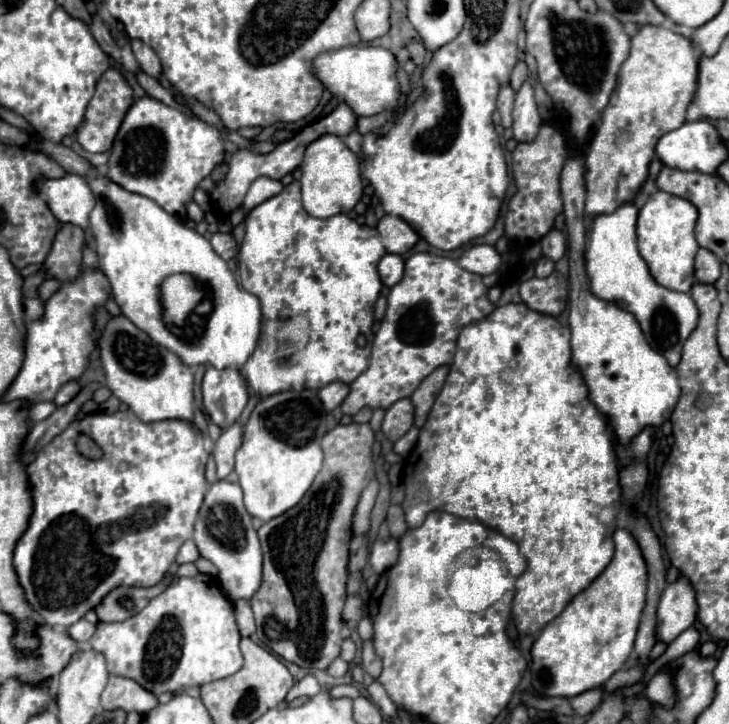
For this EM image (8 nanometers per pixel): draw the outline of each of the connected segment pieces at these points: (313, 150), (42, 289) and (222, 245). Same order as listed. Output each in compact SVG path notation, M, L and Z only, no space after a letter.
M322 135L314 143L310 143L300 169L302 169L300 177L302 205L312 217L326 219L338 213L348 213L362 197L364 185L360 177L360 161L336 135Z
M55 279L45 280L40 287L38 288L38 296L41 300L48 300L53 293L55 293L58 288L61 286L61 283Z
M216 233L216 235L212 235L210 243L212 243L212 249L226 261L236 257L236 253L238 253L236 241L234 241L234 237L230 233Z

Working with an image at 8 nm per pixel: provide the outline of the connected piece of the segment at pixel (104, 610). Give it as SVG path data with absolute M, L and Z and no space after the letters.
M166 577L162 583L142 589L142 587L116 587L112 589L102 603L94 609L100 621L124 621L136 613L140 613L150 599L160 595L170 583L170 577Z

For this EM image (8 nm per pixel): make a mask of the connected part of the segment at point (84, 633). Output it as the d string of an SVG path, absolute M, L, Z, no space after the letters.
M80 619L80 621L74 623L72 627L68 627L70 637L76 639L78 643L86 643L86 641L90 641L90 637L94 635L94 631L96 631L96 625L88 623L86 619Z

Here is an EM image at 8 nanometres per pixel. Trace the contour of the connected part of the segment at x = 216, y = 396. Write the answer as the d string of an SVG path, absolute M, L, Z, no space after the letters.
M208 367L202 379L204 407L218 427L230 427L248 403L248 385L236 367L218 371Z

